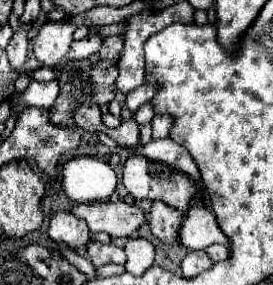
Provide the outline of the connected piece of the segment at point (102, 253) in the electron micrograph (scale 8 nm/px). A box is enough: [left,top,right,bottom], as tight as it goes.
[86,241,126,267]

